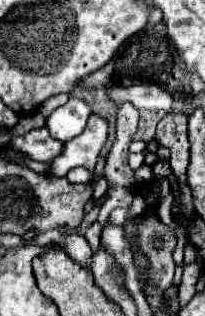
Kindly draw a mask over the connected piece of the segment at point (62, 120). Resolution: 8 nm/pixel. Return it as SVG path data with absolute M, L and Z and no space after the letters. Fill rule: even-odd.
M69 98L65 106L59 106L47 118L47 128L55 140L67 142L69 138L75 138L77 134L81 134L89 116L91 116L91 108L83 100Z

